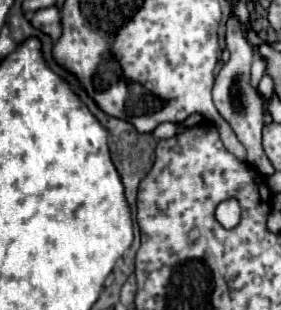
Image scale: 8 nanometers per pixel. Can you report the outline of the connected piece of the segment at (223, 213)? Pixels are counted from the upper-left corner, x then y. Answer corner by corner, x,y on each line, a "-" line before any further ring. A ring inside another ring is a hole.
226,200
216,208
216,220
224,228
234,228
240,220
240,206
236,200

